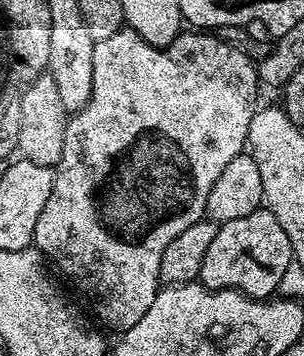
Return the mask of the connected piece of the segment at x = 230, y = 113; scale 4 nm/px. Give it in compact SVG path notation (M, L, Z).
M121 29L118 33L106 37L106 41L94 43L92 61L93 85L90 101L82 110L75 112L65 125L65 144L62 147L62 157L54 168L54 189L50 193L50 201L42 209L42 217L38 217L38 225L34 229L34 246L41 255L56 262L56 267L96 306L100 319L108 327L113 327L116 333L129 331L142 316L146 309L154 305L154 297L161 290L160 266L162 253L178 233L190 229L190 225L201 222L206 215L206 197L210 197L210 188L214 181L238 157L247 144L247 130L251 118L258 108L256 102L256 87L258 88L258 67L244 51L239 51L232 43L219 39L216 33L201 33L192 29L180 36L168 47L150 45L138 33L131 29Z

